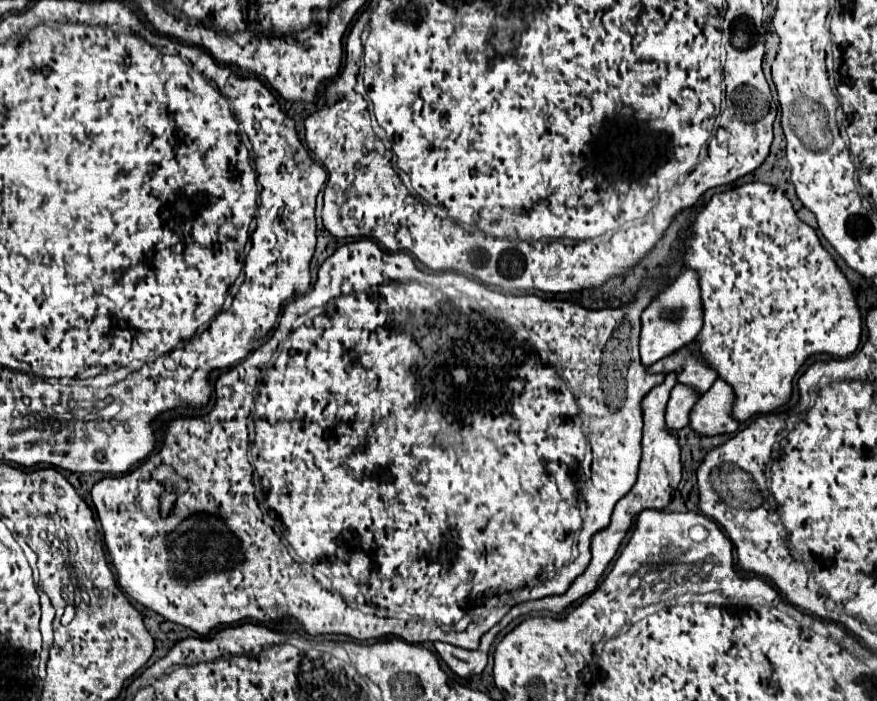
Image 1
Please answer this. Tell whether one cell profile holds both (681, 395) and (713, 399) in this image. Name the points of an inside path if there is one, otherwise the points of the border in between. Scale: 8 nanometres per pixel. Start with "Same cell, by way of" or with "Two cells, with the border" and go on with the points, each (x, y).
Two cells, with the border (689, 426), (691, 411), (693, 410), (693, 407), (697, 404), (697, 401), (700, 398)

